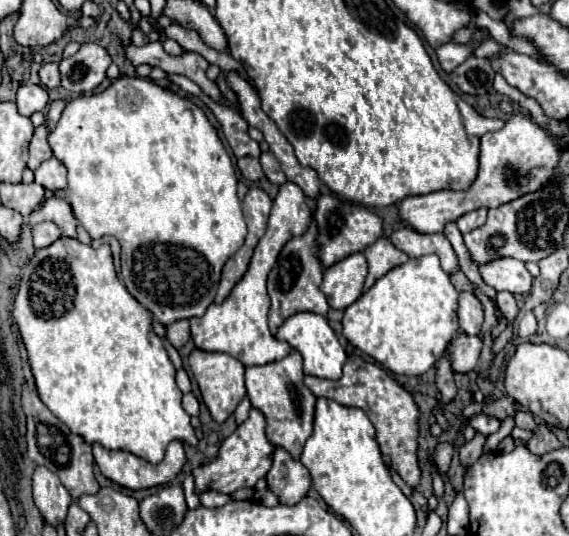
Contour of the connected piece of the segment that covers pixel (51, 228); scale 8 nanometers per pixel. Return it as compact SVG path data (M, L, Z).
M41 222L33 228L33 242L37 248L45 248L61 238L61 228L55 222Z

